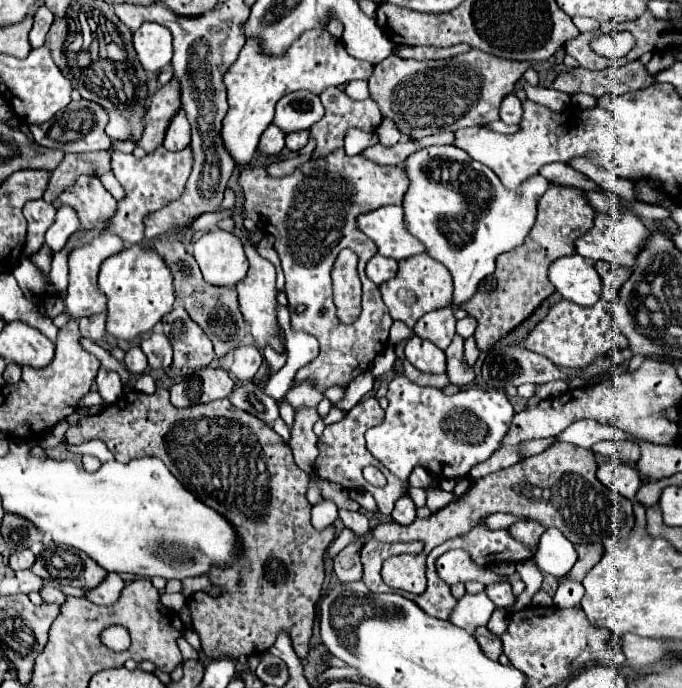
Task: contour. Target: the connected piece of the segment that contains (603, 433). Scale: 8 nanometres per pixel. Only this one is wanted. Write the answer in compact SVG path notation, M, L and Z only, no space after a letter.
M595 420L573 422L565 432L561 432L555 439L561 442L571 442L571 444L577 444L577 446L583 446L583 448L591 448L593 444L603 442L603 440L613 440L613 442L637 440L635 436L631 436L627 432L621 432L613 426L607 426L607 424L601 424L601 422L595 422Z

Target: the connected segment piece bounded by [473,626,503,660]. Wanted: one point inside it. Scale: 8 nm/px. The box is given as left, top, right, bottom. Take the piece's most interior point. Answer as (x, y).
(490, 644)

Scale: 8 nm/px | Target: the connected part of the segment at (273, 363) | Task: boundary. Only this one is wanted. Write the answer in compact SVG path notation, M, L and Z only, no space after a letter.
M269 346L264 349L263 355L267 362L267 367L272 373L279 371L285 365L285 362L287 360L286 350L285 352L279 354Z

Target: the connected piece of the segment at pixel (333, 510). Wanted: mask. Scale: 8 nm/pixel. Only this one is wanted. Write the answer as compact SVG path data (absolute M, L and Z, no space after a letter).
M321 498L321 502L312 506L311 522L317 530L327 528L329 524L333 524L337 520L337 506L333 500L329 498Z

